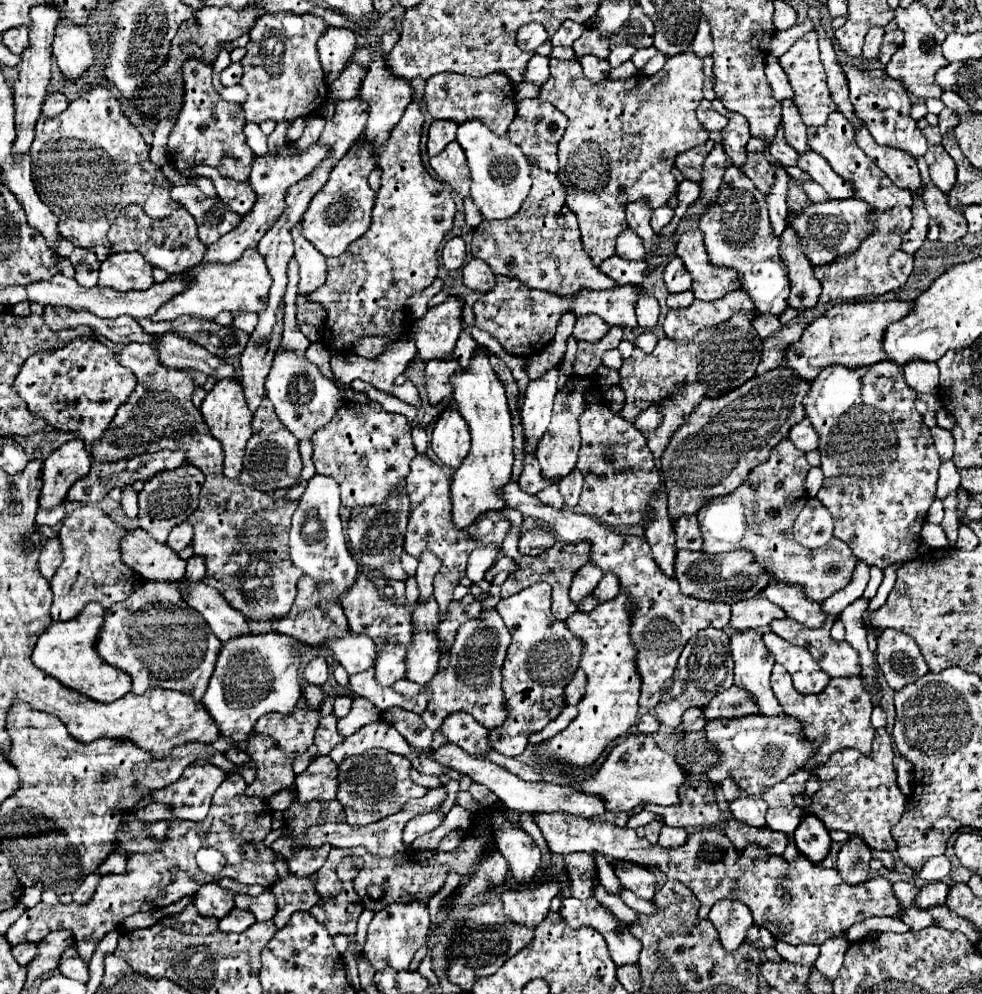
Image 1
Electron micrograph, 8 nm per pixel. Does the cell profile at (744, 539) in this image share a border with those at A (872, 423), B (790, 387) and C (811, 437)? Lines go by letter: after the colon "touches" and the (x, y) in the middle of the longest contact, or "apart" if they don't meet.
A: touches (848, 546)
B: touches (747, 477)
C: touches (795, 445)

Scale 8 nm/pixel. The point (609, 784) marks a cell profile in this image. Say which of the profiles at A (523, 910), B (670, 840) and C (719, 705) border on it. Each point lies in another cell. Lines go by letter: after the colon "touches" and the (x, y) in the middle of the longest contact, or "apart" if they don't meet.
A: apart
B: apart
C: apart

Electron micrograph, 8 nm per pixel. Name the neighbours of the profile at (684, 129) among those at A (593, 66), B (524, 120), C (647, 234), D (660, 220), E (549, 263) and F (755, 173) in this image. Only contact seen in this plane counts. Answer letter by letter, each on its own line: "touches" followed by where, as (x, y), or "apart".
A: touches (586, 76)
B: touches (564, 130)
C: touches (632, 202)
D: touches (660, 206)
E: touches (577, 221)
F: apart

